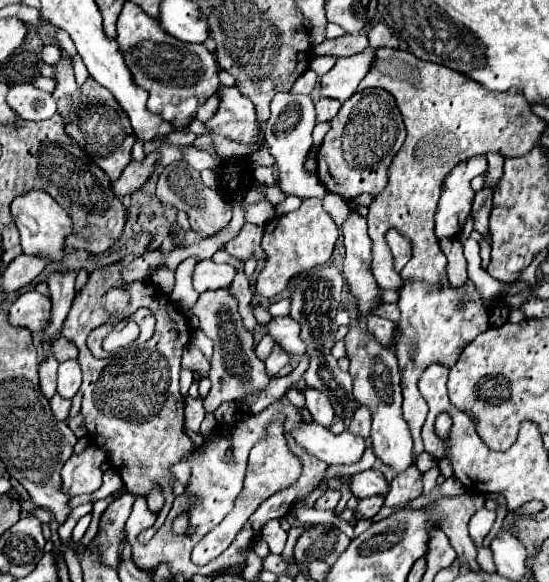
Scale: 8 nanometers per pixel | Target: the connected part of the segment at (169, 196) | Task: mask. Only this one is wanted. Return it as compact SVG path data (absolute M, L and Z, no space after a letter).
M174 161L168 167L164 167L164 171L158 175L158 185L156 185L156 195L164 205L174 205L176 209L182 209L188 217L190 217L190 225L194 231L202 231L206 237L214 235L216 231L220 231L222 227L228 225L230 217L232 217L232 209L230 203L222 199L222 195L216 189L206 187L200 181L200 173L190 167L186 161Z

